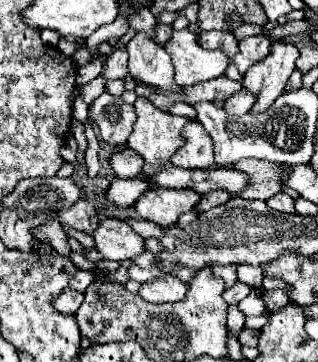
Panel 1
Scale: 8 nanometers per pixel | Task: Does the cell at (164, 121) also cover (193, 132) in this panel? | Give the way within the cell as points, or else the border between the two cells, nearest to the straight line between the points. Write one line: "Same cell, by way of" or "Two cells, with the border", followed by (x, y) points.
Two cells, with the border (170, 164), (170, 158), (181, 148), (181, 145), (185, 143), (185, 138), (182, 134), (184, 126), (188, 124), (188, 122), (191, 122), (193, 120)

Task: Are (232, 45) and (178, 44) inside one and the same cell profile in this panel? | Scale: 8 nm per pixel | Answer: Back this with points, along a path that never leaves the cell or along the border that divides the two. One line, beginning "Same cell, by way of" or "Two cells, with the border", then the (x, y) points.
Two cells, with the border (199, 36), (198, 42), (200, 43), (200, 46), (202, 46), (202, 48), (222, 51), (229, 59), (231, 59)

